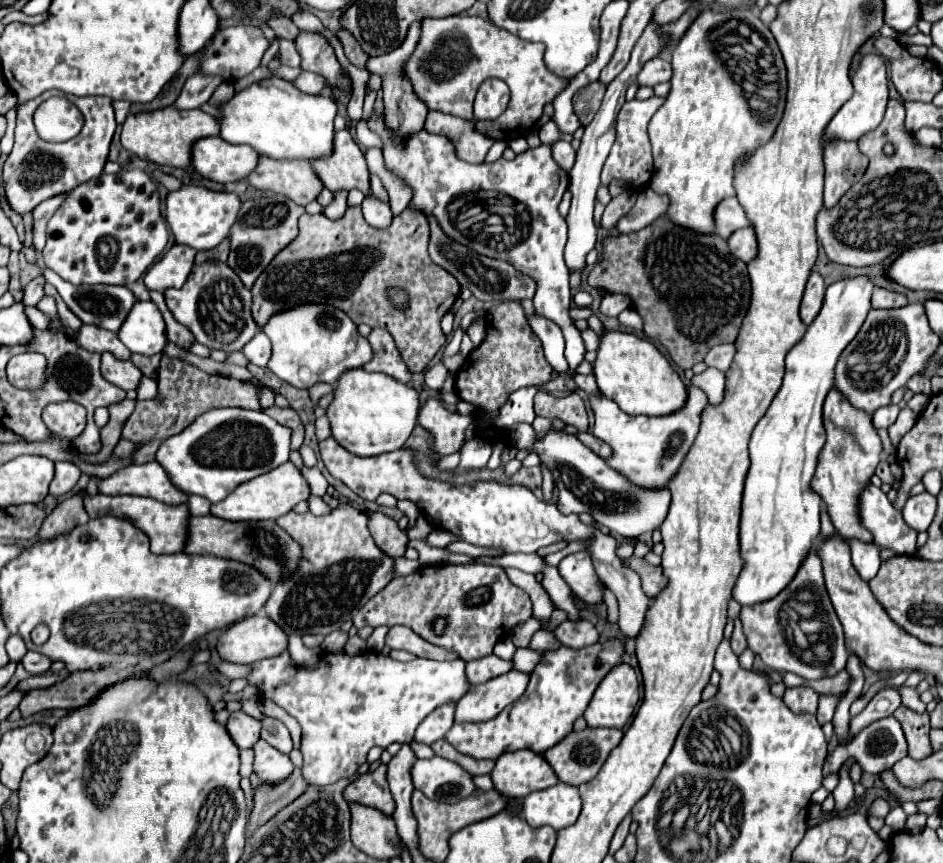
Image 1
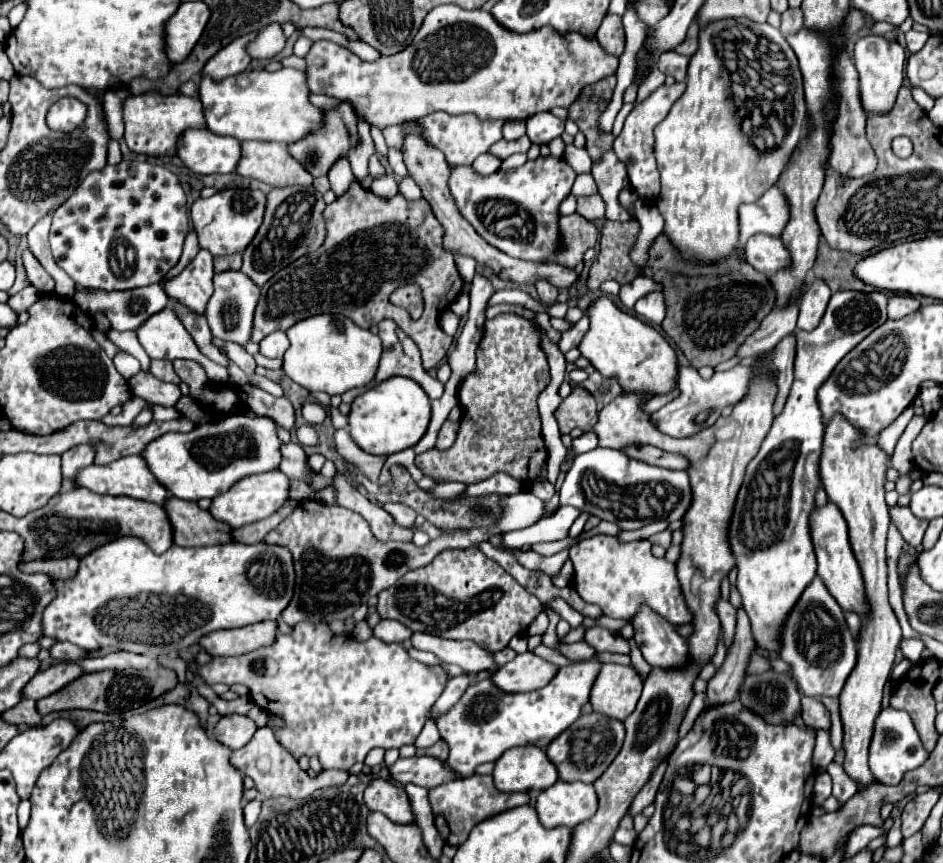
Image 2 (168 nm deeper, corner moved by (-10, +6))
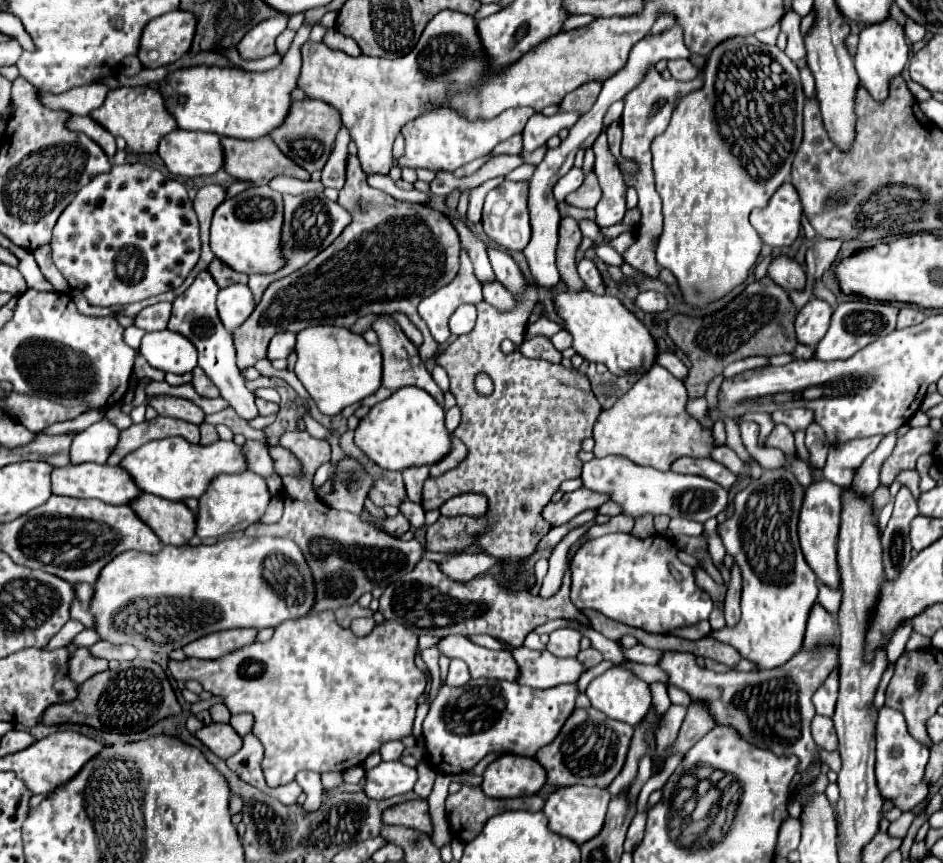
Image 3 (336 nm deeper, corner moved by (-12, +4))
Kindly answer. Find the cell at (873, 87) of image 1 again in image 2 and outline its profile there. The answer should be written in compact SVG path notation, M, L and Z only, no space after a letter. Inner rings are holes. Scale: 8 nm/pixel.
M869 34L855 44L853 60L859 72L861 102L867 112L887 112L893 108L897 92L905 76L905 48L899 42L891 42L883 36Z

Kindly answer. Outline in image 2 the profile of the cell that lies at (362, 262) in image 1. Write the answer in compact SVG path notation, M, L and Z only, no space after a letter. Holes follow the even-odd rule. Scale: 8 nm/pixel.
M353 180L349 190L325 208L323 218L327 224L325 244L319 250L295 260L293 264L277 272L275 278L271 278L261 288L261 298L257 302L253 318L251 342L261 342L267 334L275 330L289 330L295 322L301 322L313 314L343 314L361 328L369 328L385 318L391 318L419 346L423 368L429 370L437 366L445 358L453 342L453 338L447 336L439 326L439 314L447 310L447 306L441 306L441 300L449 294L451 304L459 296L463 280L453 262L453 254L443 248L443 226L437 222L429 202L425 198L407 200L403 198L403 194L395 194L393 198L379 198L371 190L365 190L357 180ZM403 284L417 284L421 288L425 310L419 320L411 320L407 310L397 308L389 302L389 294L393 294L391 290L397 290Z

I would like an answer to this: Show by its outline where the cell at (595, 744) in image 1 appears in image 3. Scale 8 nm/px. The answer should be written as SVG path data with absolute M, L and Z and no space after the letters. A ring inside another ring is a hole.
M575 708L567 724L561 728L559 736L543 750L539 750L535 758L547 770L547 782L553 786L585 784L585 786L605 788L623 768L631 734L633 734L633 726L611 720L595 708L587 708L587 710Z

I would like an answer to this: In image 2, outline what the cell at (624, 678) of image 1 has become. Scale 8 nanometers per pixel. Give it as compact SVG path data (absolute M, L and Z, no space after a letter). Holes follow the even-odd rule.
M603 664L589 696L595 712L609 718L625 720L637 706L643 690L643 680L631 666Z

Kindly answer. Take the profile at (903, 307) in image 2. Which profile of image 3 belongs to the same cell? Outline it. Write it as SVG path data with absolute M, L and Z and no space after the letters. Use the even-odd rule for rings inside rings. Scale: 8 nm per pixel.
M905 304L901 310L899 310L899 318L897 318L897 328L907 328L907 326L913 326L913 324L919 324L919 320L925 320L925 314L909 304Z

